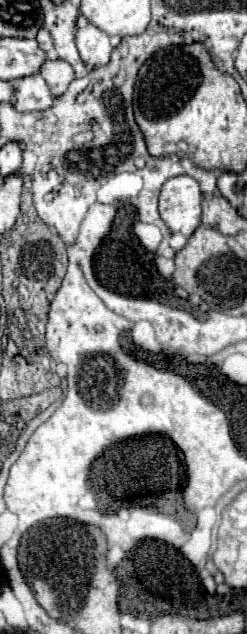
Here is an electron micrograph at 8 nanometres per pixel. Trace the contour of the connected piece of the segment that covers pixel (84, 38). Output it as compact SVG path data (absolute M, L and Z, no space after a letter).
M92 23L80 27L76 31L76 47L80 53L80 59L90 67L102 67L110 61L110 53L112 53L112 43L110 37L96 29Z

